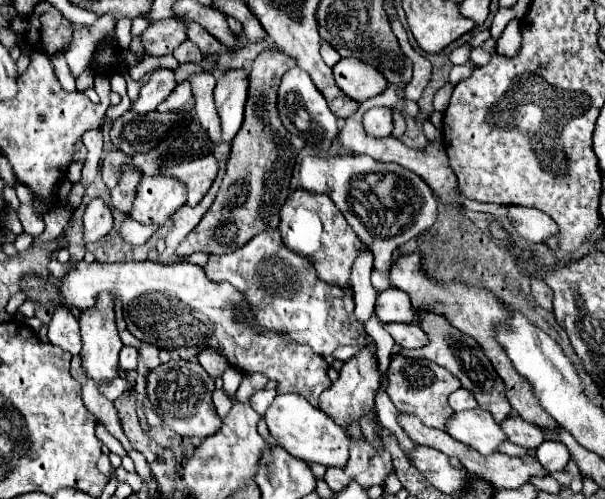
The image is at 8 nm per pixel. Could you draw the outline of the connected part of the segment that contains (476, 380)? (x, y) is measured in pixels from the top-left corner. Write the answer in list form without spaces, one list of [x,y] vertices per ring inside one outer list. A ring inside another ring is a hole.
[[[420,312],[416,316],[418,316],[418,324],[424,328],[424,332],[428,332],[430,344],[426,348],[422,348],[422,350],[406,350],[406,356],[428,358],[428,360],[440,364],[442,368],[450,370],[462,382],[462,386],[474,394],[480,408],[488,410],[498,424],[502,420],[506,420],[512,414],[512,406],[510,406],[510,402],[506,398],[506,386],[504,386],[502,378],[496,374],[496,370],[492,368],[490,360],[484,356],[482,348],[470,336],[462,334],[454,326],[448,326],[448,322],[444,322],[444,318],[438,316],[438,314]]]

